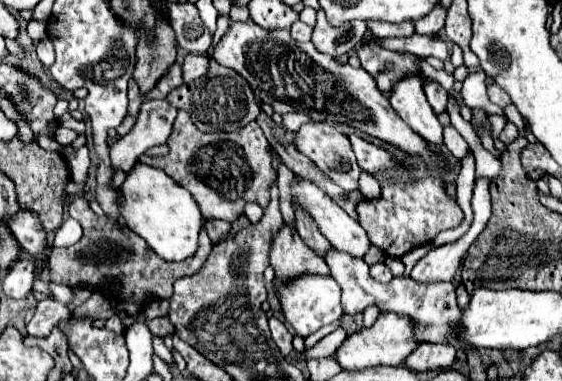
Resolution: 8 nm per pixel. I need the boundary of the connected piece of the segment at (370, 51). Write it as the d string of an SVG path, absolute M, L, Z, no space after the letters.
M359 47L357 57L363 69L375 79L381 91L391 91L393 85L409 73L417 73L415 55L387 51L381 47Z

